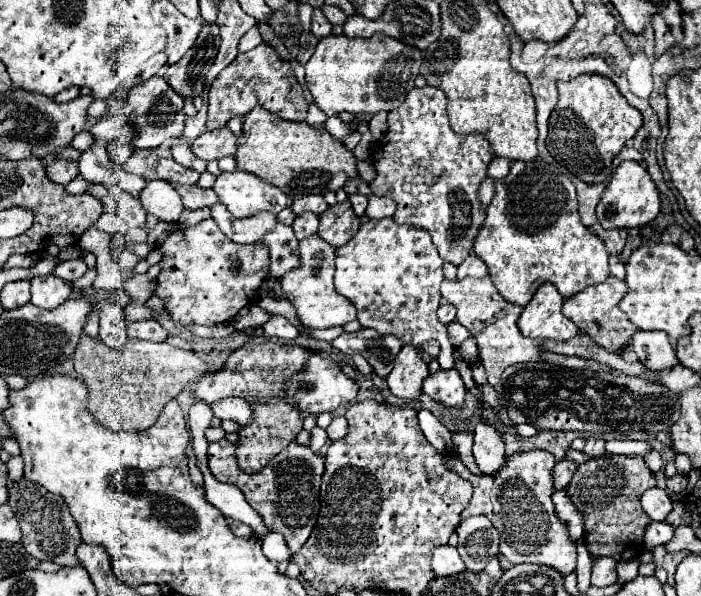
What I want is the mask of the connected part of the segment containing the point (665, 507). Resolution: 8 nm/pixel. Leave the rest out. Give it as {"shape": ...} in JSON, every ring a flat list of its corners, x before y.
{"shape":[[650,488,642,496,642,508,644,508,644,512,652,520,664,522,666,516,668,516,668,512,672,510,672,500,670,500,670,496,668,496,666,490,662,490,662,488]]}

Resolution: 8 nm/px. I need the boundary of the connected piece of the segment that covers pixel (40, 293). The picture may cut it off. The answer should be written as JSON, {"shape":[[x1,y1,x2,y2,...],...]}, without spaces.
{"shape":[[36,276,32,278,32,304,44,310,52,310,70,298,72,286,58,276]]}

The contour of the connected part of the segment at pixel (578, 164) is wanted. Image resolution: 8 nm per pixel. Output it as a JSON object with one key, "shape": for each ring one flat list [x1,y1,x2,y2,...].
{"shape":[[584,74,568,82,558,82,558,92,560,100,548,126,548,152,580,180,588,184,606,182,612,174,612,158,642,126,640,112,620,96,612,80,600,74]]}

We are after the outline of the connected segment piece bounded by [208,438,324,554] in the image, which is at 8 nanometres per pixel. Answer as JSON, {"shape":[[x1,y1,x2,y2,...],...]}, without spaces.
{"shape":[[224,438,208,446,208,466,216,480,236,484,244,492,248,504,252,504,252,508,262,516,268,532,282,534,292,554,296,554,304,546,316,524,320,510,318,490,324,472,322,456,314,454,308,446,292,442,278,456,274,456,260,472,246,474,244,470,240,470,236,462,236,444]]}

